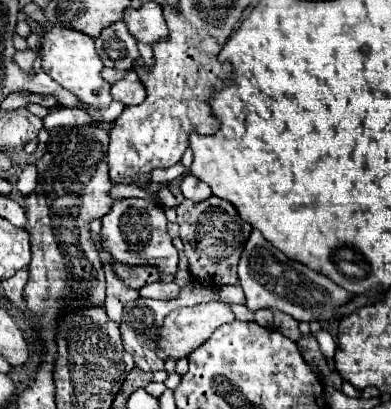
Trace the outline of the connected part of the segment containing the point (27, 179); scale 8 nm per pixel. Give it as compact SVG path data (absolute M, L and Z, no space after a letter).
M28 164L28 166L20 172L18 182L16 182L16 188L18 188L24 196L32 194L32 190L36 188L36 166L34 166L34 164Z

